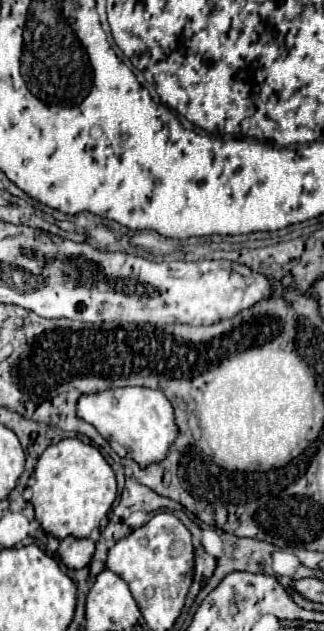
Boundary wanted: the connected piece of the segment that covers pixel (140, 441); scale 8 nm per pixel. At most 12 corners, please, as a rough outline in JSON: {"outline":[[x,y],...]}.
{"outline":[[160,390],[82,396],[78,416],[118,456],[162,462],[178,438]]}

